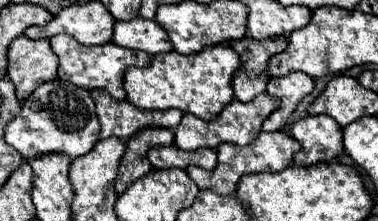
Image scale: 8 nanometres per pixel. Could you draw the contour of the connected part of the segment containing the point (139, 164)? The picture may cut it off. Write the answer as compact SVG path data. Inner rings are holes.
M147 127L141 129L135 137L127 141L127 151L121 159L121 171L115 181L115 191L121 195L131 183L141 179L151 171L151 163L147 159L147 151L155 145L173 145L175 133L163 127Z

